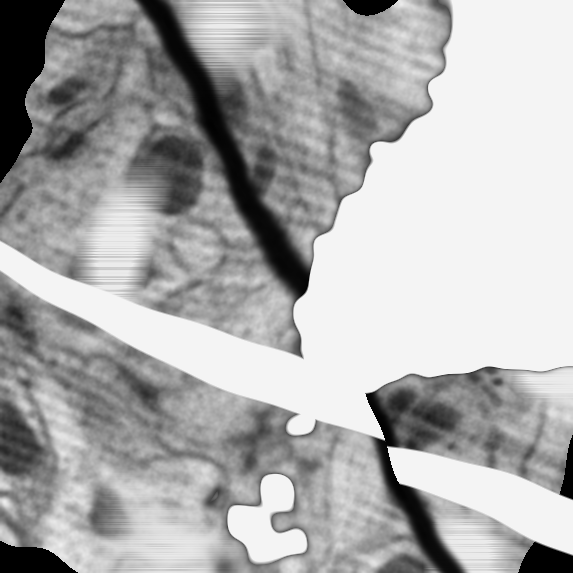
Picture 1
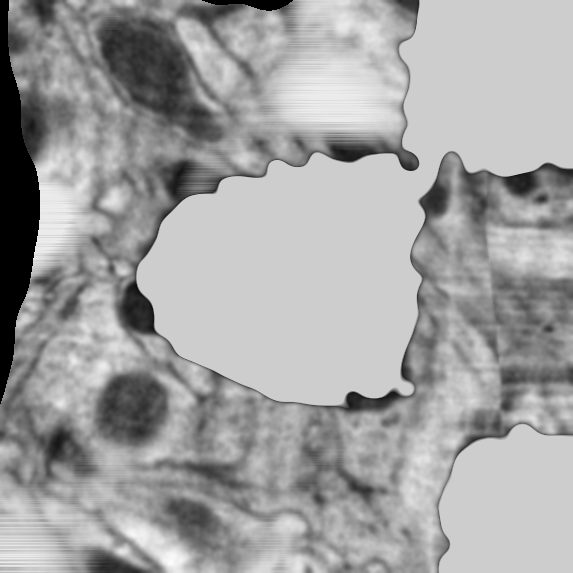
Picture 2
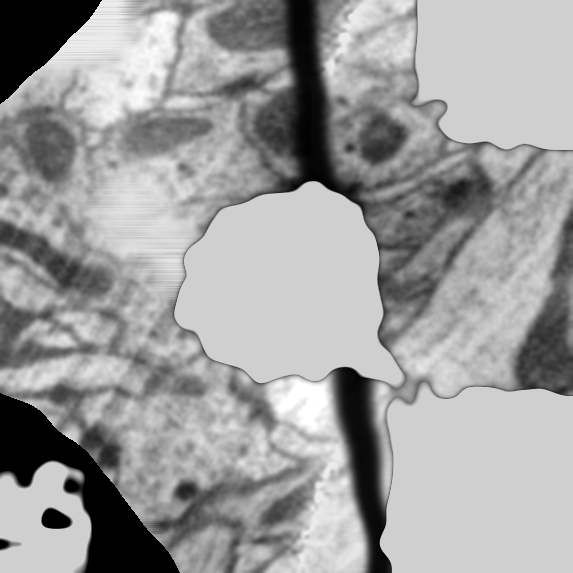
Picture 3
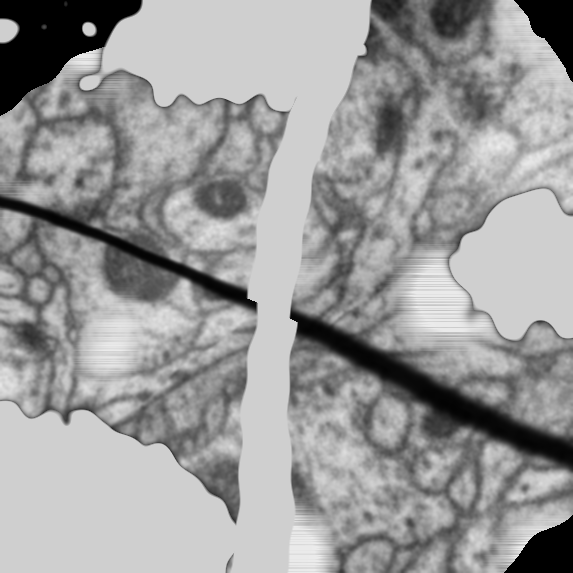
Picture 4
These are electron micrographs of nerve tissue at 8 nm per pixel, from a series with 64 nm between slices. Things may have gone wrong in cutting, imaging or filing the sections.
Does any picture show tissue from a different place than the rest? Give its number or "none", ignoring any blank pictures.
4

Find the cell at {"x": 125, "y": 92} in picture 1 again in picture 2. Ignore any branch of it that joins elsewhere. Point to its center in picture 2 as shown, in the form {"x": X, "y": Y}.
{"x": 95, "y": 263}

